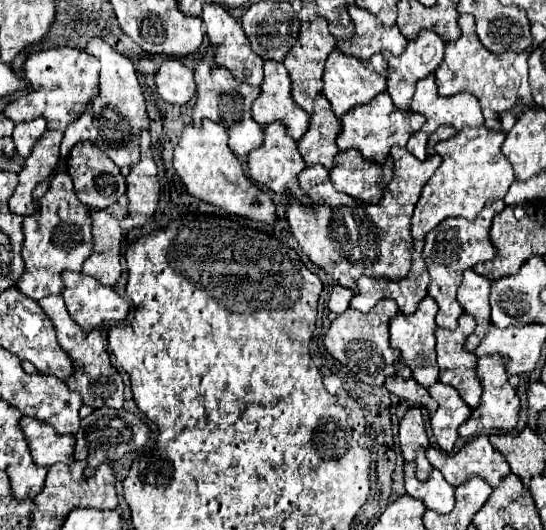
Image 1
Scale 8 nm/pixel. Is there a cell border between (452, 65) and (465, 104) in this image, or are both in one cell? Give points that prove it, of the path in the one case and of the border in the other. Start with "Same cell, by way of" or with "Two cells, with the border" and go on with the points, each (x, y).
Two cells, with the border (434, 74), (436, 75), (437, 92), (442, 97), (451, 97), (461, 92), (468, 92), (476, 97), (482, 110)

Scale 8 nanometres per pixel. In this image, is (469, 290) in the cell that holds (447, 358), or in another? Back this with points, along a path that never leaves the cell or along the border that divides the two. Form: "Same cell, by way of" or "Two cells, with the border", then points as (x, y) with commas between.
Two cells, with the border (463, 313), (472, 315), (476, 322), (476, 328), (474, 329), (474, 332), (466, 339), (466, 342), (464, 343), (464, 349), (466, 351), (474, 352)

